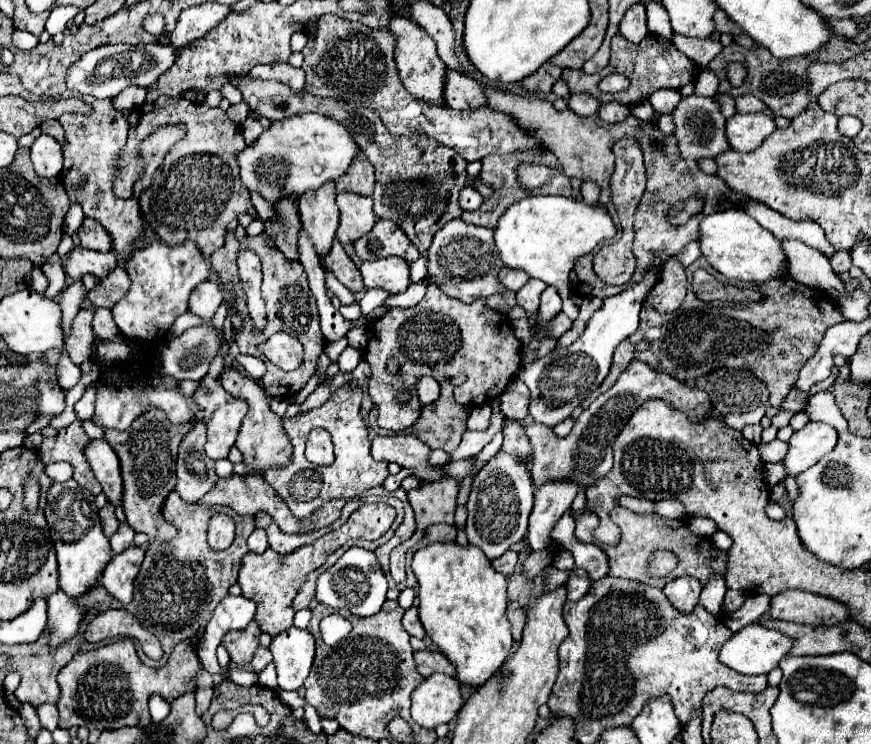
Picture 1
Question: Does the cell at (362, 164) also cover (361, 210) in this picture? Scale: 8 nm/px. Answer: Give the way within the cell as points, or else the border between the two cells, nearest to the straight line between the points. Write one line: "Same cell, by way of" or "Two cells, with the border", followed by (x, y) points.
Two cells, with the border (337, 194), (349, 192), (354, 194), (361, 194), (364, 196), (371, 196)

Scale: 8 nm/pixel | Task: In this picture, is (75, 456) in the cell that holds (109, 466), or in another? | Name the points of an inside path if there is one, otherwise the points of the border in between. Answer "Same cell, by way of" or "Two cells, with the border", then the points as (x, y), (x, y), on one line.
Two cells, with the border (91, 440), (90, 445), (84, 452), (88, 462), (91, 464), (95, 477), (101, 484), (102, 493)

